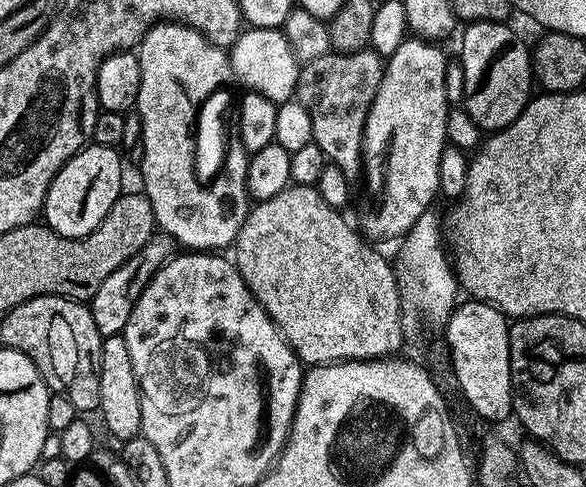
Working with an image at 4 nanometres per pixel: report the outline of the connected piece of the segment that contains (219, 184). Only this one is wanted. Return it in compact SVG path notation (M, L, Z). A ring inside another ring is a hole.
M155 22L143 33L137 45L141 82L137 115L143 123L141 167L144 176L144 193L153 206L155 222L160 233L166 234L176 245L187 250L227 250L234 245L249 211L247 194L247 162L249 153L243 144L229 146L221 154L223 165L211 176L208 184L199 181L199 168L195 159L200 159L199 140L203 116L215 118L239 118L240 89L235 71L231 69L230 55L224 49L209 42L196 28L184 22Z

